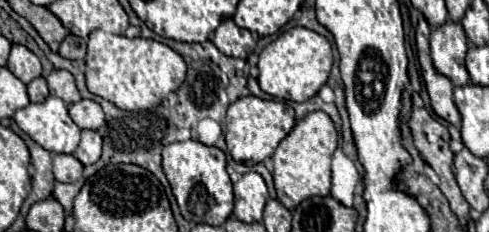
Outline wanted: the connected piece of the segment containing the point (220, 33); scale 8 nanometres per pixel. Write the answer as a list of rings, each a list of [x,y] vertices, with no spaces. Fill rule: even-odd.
[[[224,19],[224,21],[218,25],[218,29],[214,31],[212,43],[214,43],[224,55],[240,57],[240,59],[246,59],[246,57],[254,51],[254,47],[256,47],[254,35],[252,35],[248,29],[238,27],[232,19]]]

